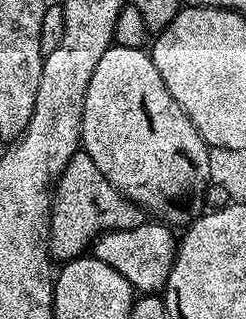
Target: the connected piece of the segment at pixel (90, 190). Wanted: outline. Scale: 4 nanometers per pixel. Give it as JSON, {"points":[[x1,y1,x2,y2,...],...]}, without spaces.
{"points":[[77,152,67,163,51,193,49,210,49,256,54,262,74,261,92,246,102,233,127,231,146,224,147,213,127,199,95,167,91,155]]}

